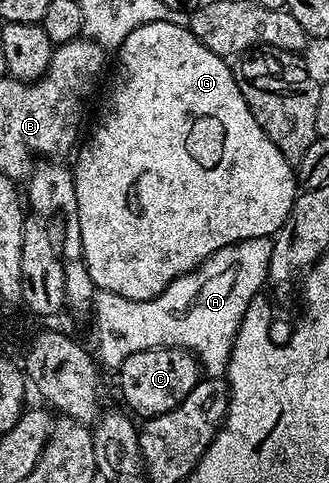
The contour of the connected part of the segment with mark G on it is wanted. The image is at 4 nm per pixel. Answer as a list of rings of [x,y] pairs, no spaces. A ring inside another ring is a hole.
[[[145,22],[119,47],[121,54],[121,71],[117,74],[117,83],[109,94],[109,103],[93,130],[89,139],[76,151],[77,166],[72,167],[77,193],[77,215],[79,216],[79,232],[83,240],[83,252],[87,272],[91,276],[97,290],[115,292],[127,300],[151,300],[165,291],[179,276],[202,266],[219,248],[233,246],[243,240],[267,238],[276,235],[297,199],[299,185],[294,167],[275,148],[275,144],[259,128],[251,108],[247,108],[247,100],[243,100],[243,92],[239,92],[237,76],[232,65],[209,46],[204,46],[195,37],[188,26],[171,24],[170,22]]]

